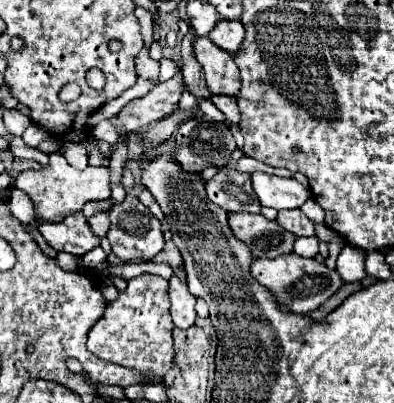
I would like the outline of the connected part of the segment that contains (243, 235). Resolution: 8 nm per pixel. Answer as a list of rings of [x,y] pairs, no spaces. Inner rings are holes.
[[[230,213],[228,221],[232,233],[252,249],[254,257],[274,259],[292,253],[296,235],[284,231],[276,221],[270,221],[260,213]]]

